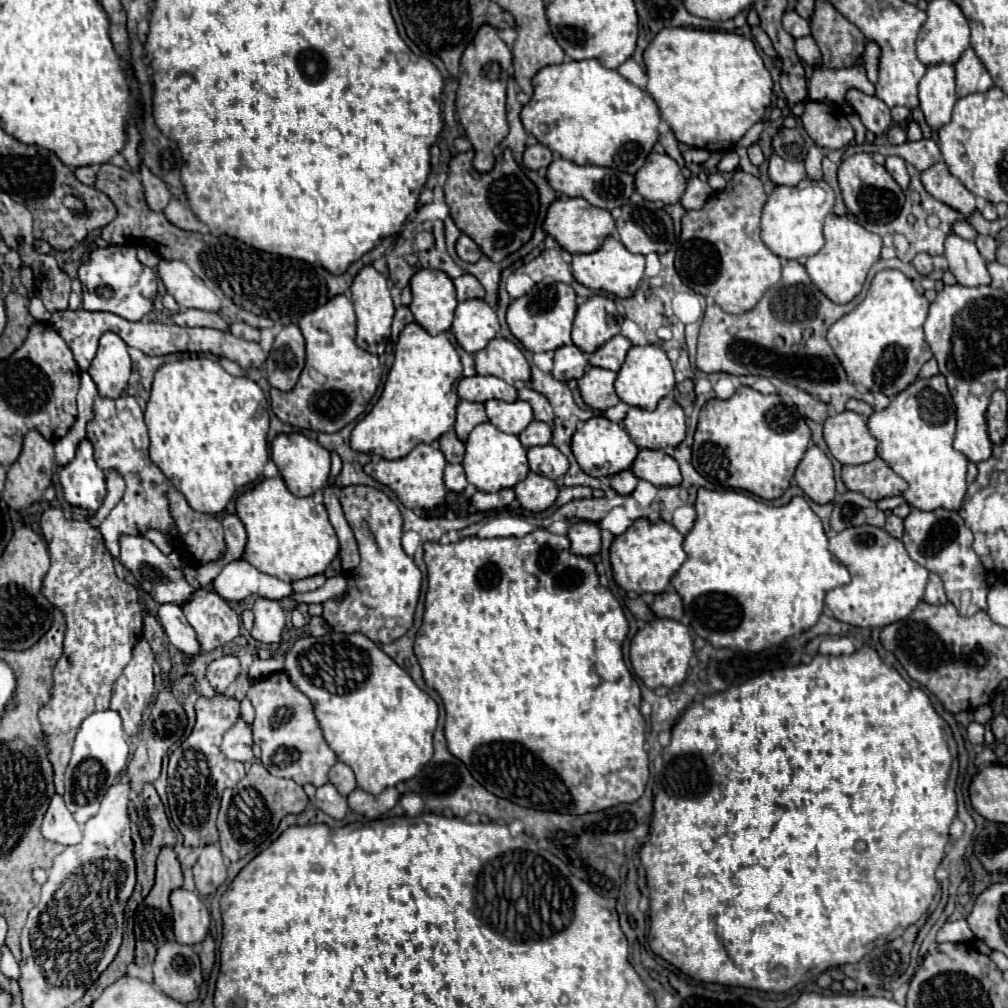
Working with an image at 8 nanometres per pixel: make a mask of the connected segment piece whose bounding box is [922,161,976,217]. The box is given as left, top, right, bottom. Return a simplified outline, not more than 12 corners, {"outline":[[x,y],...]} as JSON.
{"outline":[[944,161],[922,171],[932,197],[966,217],[976,197]]}

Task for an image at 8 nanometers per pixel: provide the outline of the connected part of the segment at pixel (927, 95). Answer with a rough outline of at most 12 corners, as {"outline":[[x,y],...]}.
{"outline":[[936,63],[918,85],[930,127],[952,117],[954,67]]}

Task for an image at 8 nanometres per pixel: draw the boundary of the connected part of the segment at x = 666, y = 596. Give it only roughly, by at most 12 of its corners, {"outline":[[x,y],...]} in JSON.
{"outline":[[674,589],[656,595],[656,617],[682,619],[684,607]]}

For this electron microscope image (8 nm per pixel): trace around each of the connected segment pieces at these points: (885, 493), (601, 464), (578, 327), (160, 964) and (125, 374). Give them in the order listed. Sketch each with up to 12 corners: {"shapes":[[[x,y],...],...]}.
{"shapes":[[[880,457],[844,467],[850,491],[870,501],[902,495],[908,483]],[[606,417],[572,437],[572,453],[592,477],[632,467],[638,445]],[[610,297],[578,307],[572,341],[594,353],[620,333],[624,319]],[[168,941],[154,985],[180,1003],[200,995],[200,959]],[[116,333],[100,337],[88,369],[102,397],[128,385],[132,361]]]}

